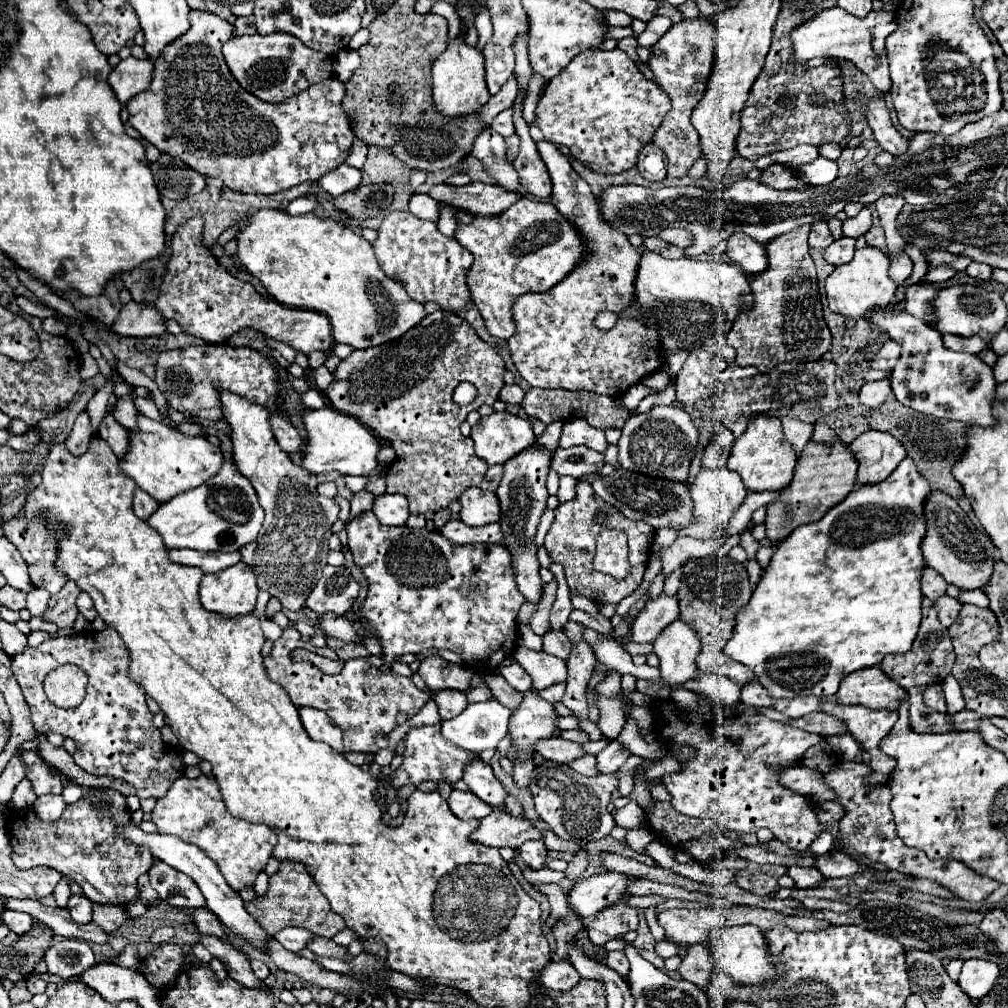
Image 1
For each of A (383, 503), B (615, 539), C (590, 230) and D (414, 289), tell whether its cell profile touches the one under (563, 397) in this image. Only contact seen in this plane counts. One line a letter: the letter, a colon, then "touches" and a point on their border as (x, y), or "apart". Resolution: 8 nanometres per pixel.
A: apart
B: apart
C: touches (574, 390)
D: apart

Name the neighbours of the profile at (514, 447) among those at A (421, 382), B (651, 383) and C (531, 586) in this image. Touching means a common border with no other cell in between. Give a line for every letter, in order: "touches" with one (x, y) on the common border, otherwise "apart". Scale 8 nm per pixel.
A: touches (476, 453)
B: apart
C: touches (517, 454)

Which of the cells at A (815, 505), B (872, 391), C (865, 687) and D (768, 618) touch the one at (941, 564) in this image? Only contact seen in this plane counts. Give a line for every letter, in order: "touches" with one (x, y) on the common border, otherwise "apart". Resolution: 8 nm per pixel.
A: apart
B: apart
C: apart
D: touches (925, 527)

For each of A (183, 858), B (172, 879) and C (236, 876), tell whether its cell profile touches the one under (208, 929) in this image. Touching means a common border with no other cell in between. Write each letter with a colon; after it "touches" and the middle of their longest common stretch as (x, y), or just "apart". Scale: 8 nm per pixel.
A: touches (218, 919)
B: touches (196, 907)
C: apart

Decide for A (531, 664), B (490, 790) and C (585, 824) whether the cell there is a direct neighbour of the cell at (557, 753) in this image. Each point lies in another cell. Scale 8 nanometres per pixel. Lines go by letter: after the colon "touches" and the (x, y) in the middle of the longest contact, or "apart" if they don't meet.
A: apart
B: apart
C: touches (554, 761)

